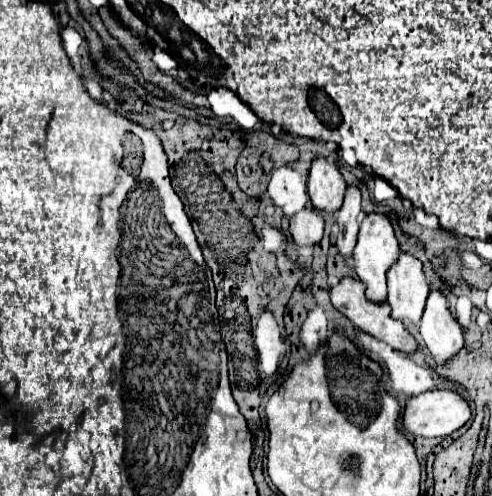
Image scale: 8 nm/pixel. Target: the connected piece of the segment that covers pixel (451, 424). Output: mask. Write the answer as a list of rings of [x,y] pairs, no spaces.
[[[447,389],[425,391],[405,405],[403,427],[415,437],[447,437],[471,417],[469,403]]]

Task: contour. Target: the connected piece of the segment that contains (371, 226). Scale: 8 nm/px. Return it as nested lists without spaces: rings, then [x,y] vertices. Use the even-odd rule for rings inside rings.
[[[379,213],[365,215],[361,221],[357,247],[353,251],[353,261],[355,261],[355,273],[367,287],[365,289],[367,299],[371,299],[375,303],[385,303],[385,299],[387,299],[387,269],[391,263],[395,263],[395,257],[399,257],[399,243],[395,239],[389,217],[379,215]]]

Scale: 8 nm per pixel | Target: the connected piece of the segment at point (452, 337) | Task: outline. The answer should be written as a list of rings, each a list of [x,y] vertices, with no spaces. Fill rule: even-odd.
[[[435,289],[429,293],[419,331],[437,365],[447,365],[463,347],[463,331],[449,313],[445,297]]]

